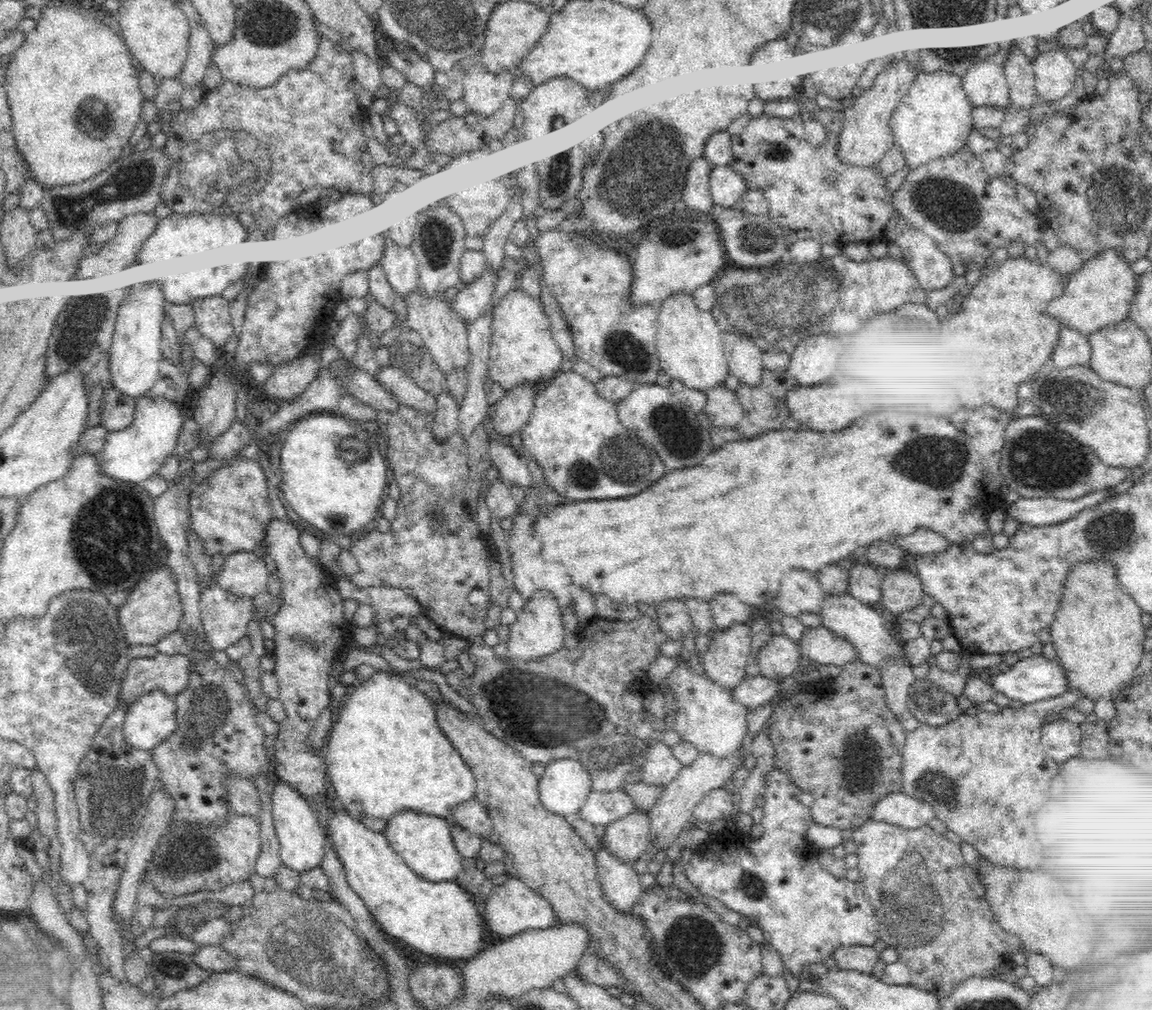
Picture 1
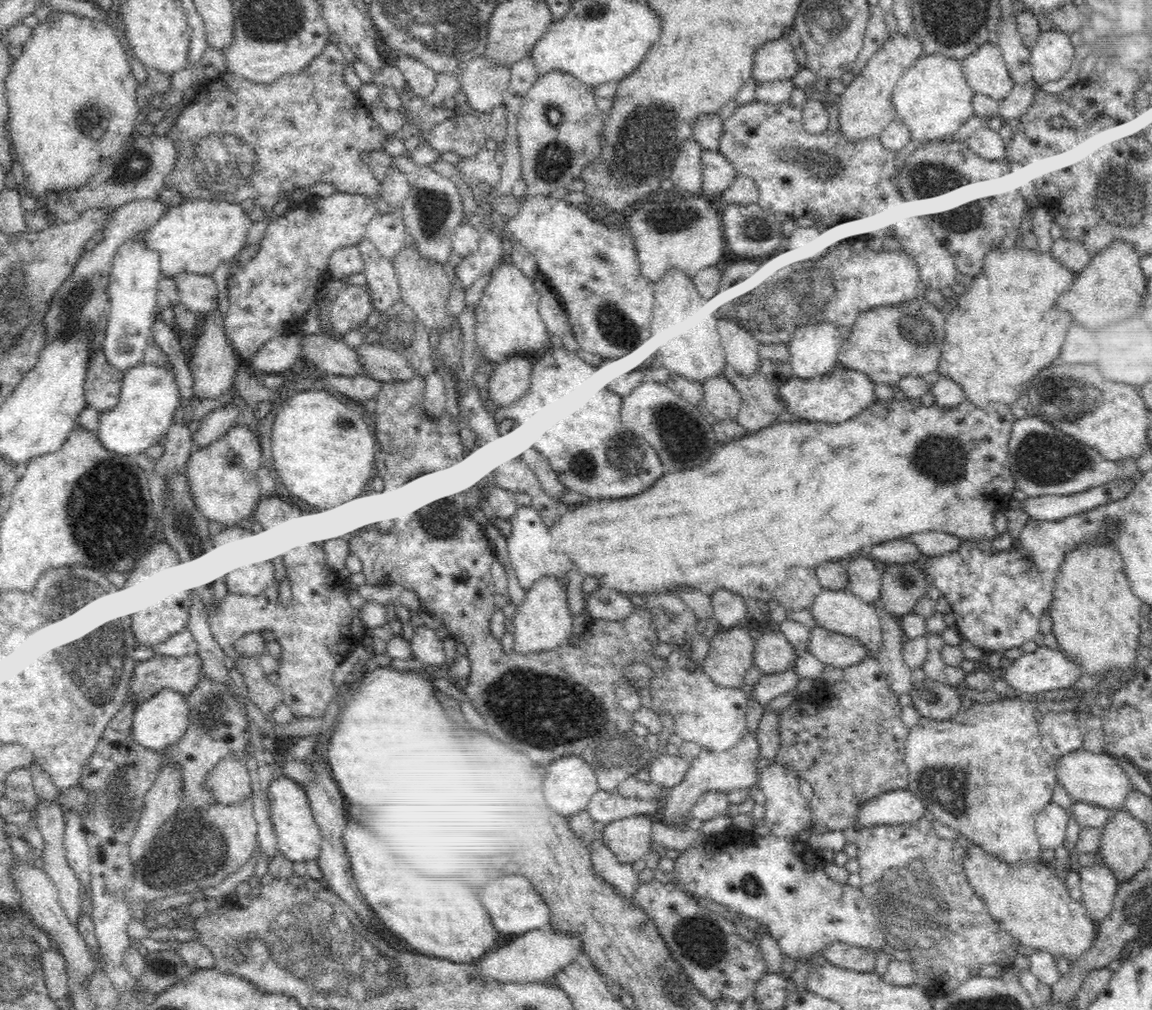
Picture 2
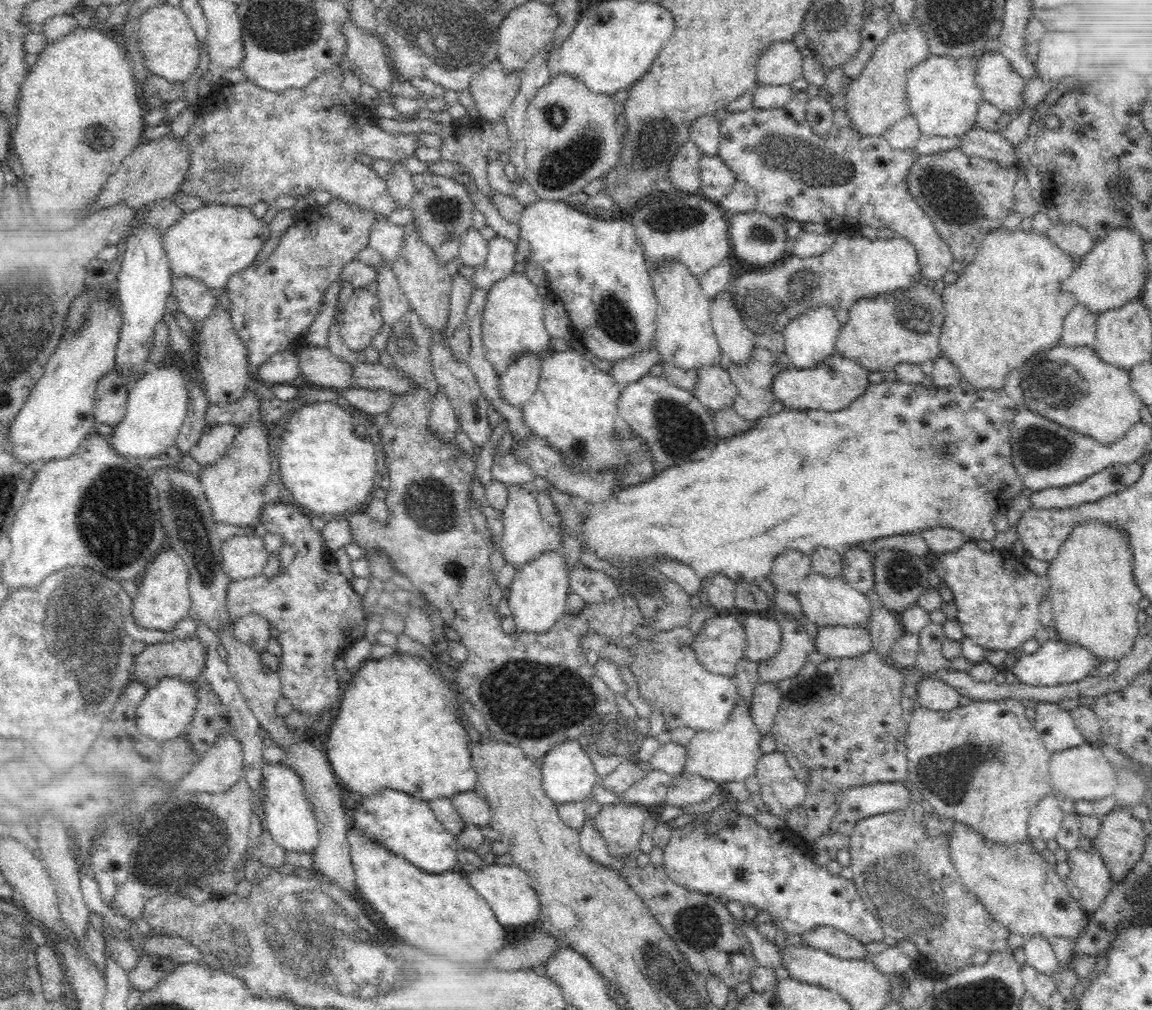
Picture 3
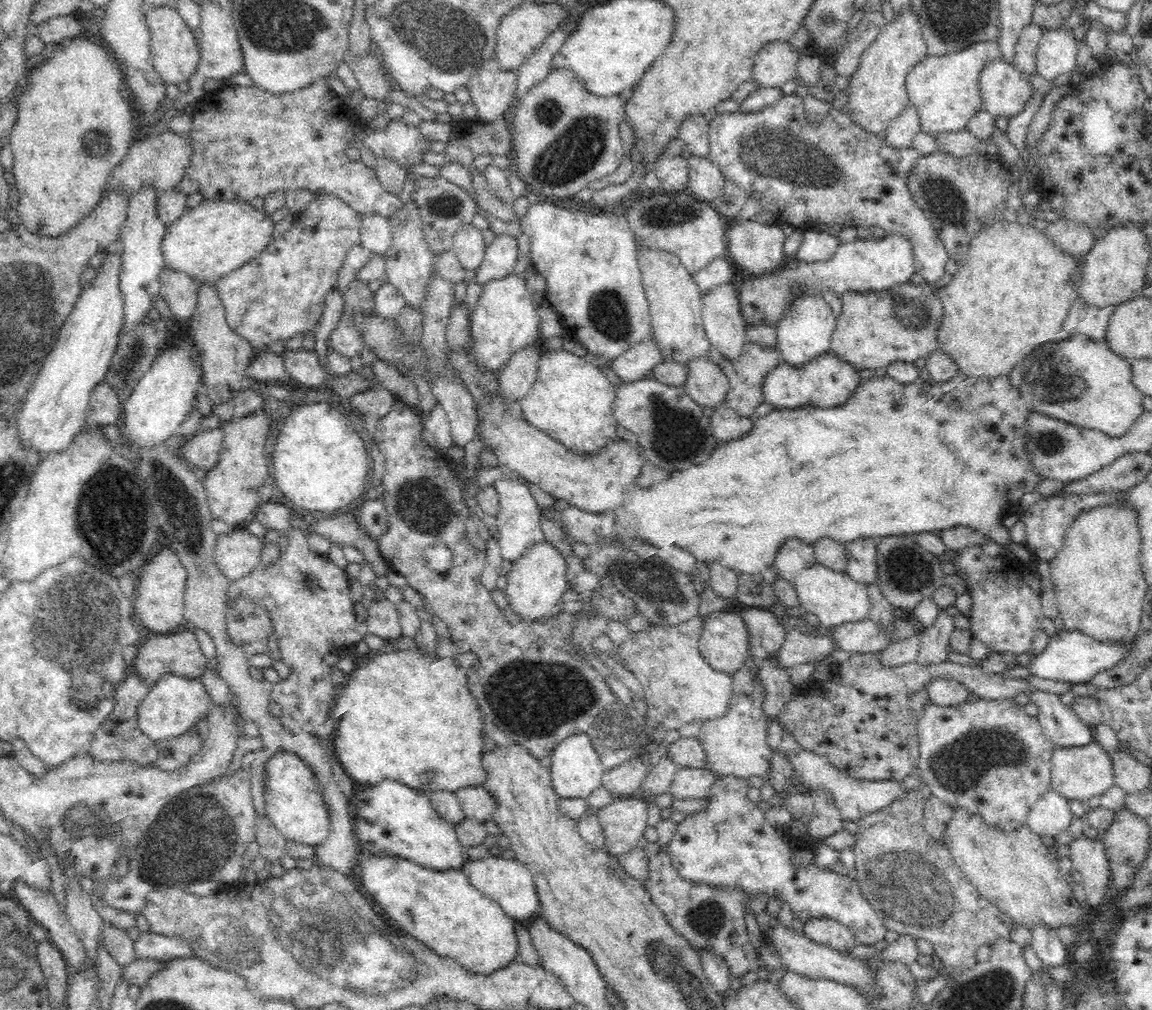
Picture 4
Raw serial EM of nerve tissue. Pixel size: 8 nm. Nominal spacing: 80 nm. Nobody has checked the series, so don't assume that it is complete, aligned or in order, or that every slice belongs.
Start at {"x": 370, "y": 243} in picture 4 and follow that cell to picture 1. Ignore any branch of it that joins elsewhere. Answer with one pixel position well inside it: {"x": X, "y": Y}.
{"x": 399, "y": 264}

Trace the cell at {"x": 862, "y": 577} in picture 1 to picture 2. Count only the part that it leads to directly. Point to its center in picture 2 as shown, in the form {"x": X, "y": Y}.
{"x": 864, "y": 577}

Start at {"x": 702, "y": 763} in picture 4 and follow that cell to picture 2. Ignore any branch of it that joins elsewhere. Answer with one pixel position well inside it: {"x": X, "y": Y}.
{"x": 669, "y": 770}

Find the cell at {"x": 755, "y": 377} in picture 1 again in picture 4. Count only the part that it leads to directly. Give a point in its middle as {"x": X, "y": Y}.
{"x": 725, "y": 327}

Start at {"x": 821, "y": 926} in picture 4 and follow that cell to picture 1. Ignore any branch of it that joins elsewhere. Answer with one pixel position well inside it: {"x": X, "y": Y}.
{"x": 863, "y": 959}

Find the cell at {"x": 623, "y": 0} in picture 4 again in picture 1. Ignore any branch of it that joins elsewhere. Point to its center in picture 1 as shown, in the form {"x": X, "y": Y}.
{"x": 595, "y": 41}

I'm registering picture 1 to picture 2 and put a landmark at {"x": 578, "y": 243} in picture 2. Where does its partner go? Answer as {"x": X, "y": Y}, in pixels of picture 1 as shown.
{"x": 585, "y": 260}

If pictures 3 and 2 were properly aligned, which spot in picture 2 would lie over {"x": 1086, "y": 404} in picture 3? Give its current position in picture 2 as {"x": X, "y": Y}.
{"x": 1091, "y": 415}

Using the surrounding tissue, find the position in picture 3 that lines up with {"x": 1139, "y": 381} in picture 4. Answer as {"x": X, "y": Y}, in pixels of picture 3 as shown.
{"x": 1133, "y": 384}

